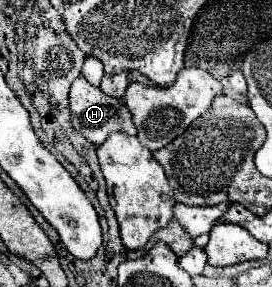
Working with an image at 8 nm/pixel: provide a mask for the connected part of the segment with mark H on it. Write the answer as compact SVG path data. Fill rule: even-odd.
M80 76L80 78L76 78L72 82L72 88L70 88L70 110L72 110L72 126L84 138L88 138L96 146L104 144L106 138L108 138L108 134L112 134L116 130L118 132L126 132L130 136L136 134L136 126L132 122L132 114L124 106L124 102L120 98L104 94L100 88L92 86L84 76Z

